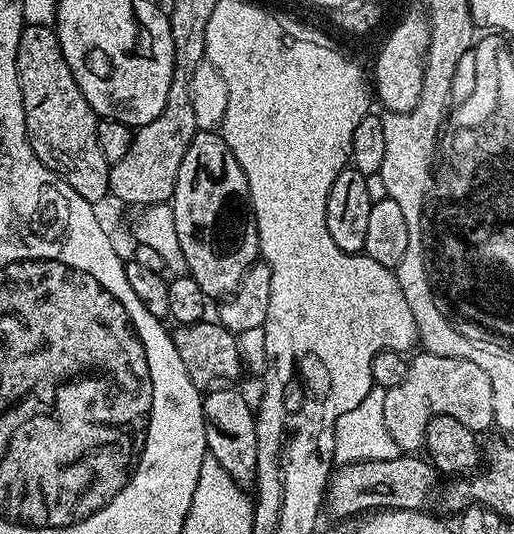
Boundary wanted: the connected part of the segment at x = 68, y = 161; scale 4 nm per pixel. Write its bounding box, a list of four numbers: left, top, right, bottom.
[17,25,111,204]

